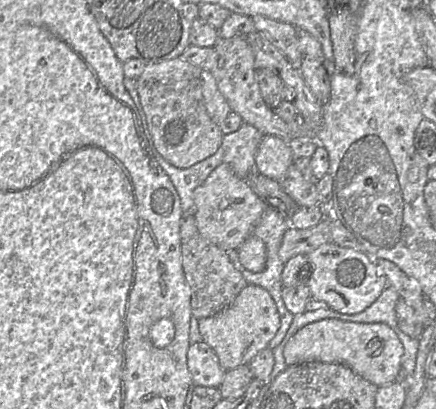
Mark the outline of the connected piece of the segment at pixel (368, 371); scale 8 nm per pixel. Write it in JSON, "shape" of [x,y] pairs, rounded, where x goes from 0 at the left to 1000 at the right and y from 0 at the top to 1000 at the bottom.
{"shape":[[[750,778],[709,790],[683,807],[656,841],[649,868],[658,895],[718,883],[789,890],[833,927],[872,946],[906,934],[920,902],[924,861],[920,834],[883,790],[810,790]]]}

